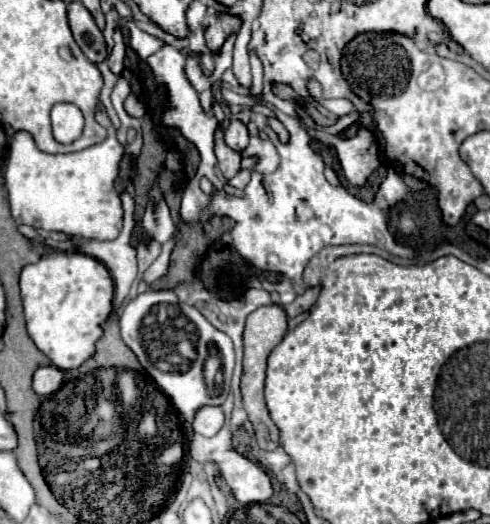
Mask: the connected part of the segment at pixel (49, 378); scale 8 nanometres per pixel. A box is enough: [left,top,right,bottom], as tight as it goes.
[33,365,65,397]

